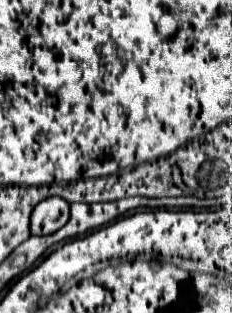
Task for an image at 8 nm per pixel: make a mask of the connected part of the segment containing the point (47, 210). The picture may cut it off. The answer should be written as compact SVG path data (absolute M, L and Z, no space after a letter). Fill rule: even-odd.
M53 196L39 206L35 206L31 214L31 234L53 234L55 230L63 228L69 220L69 202L65 198Z

